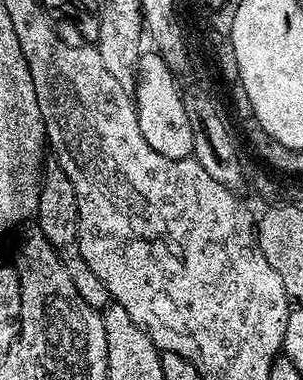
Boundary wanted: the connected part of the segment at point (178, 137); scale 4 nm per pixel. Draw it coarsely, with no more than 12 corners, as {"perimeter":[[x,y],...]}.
{"perimeter":[[140,53],[133,101],[153,152],[189,158],[193,128],[177,75]]}

